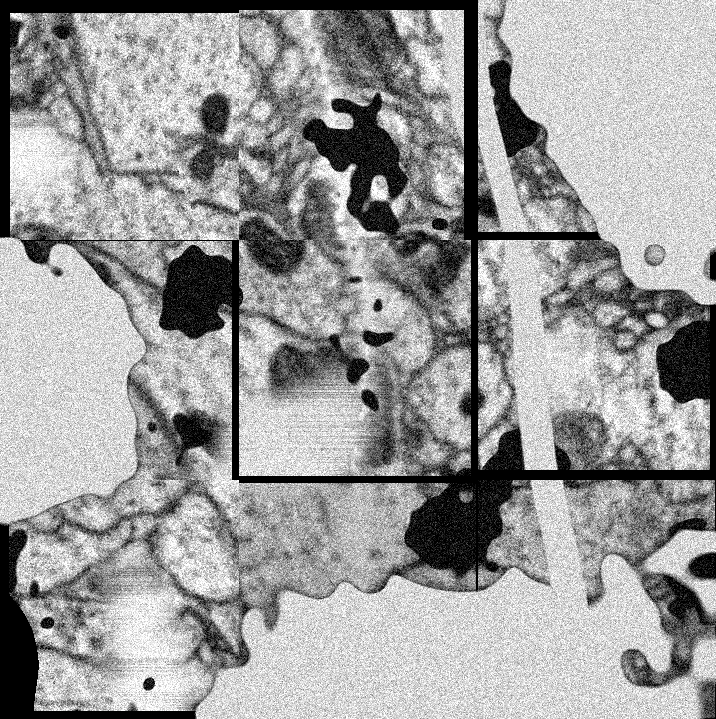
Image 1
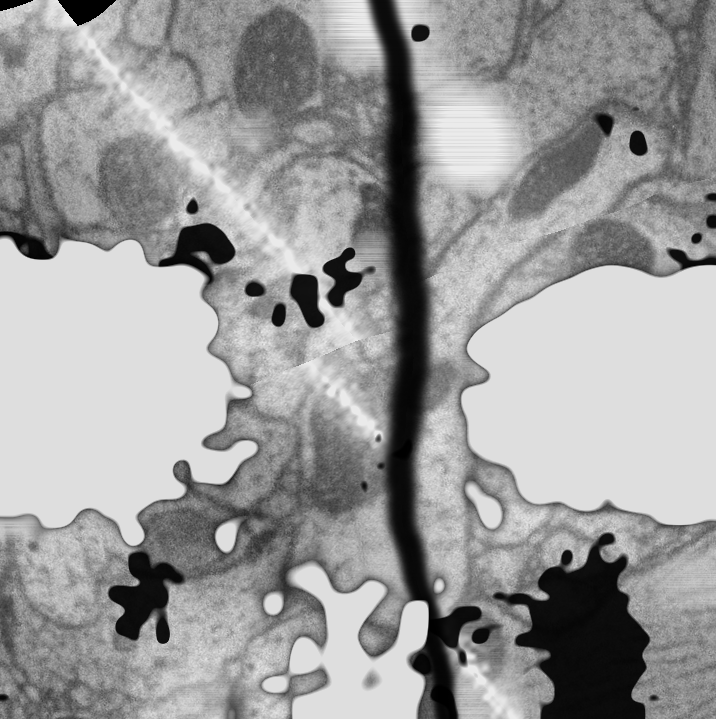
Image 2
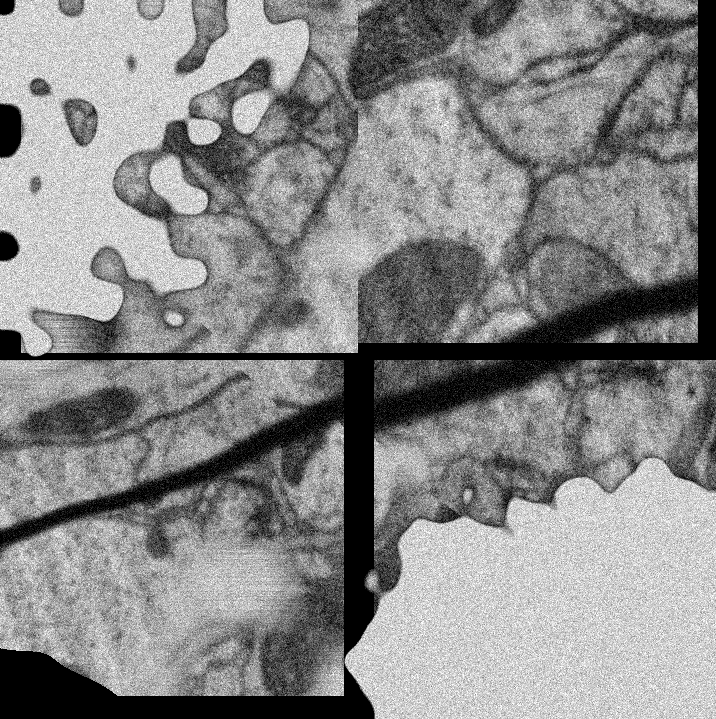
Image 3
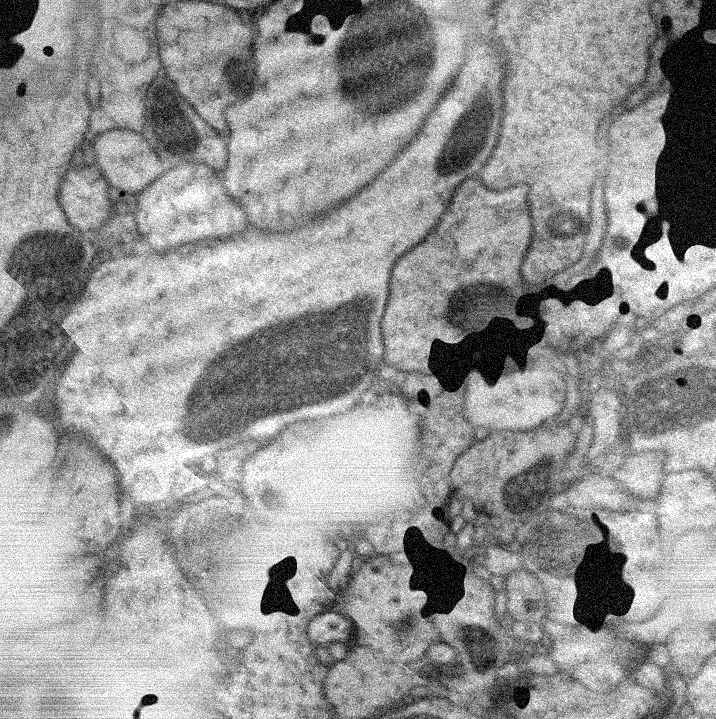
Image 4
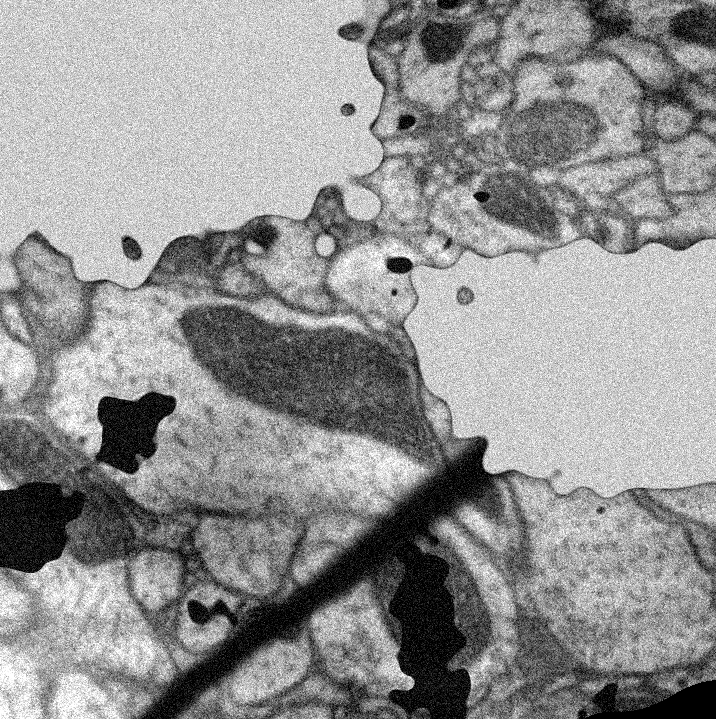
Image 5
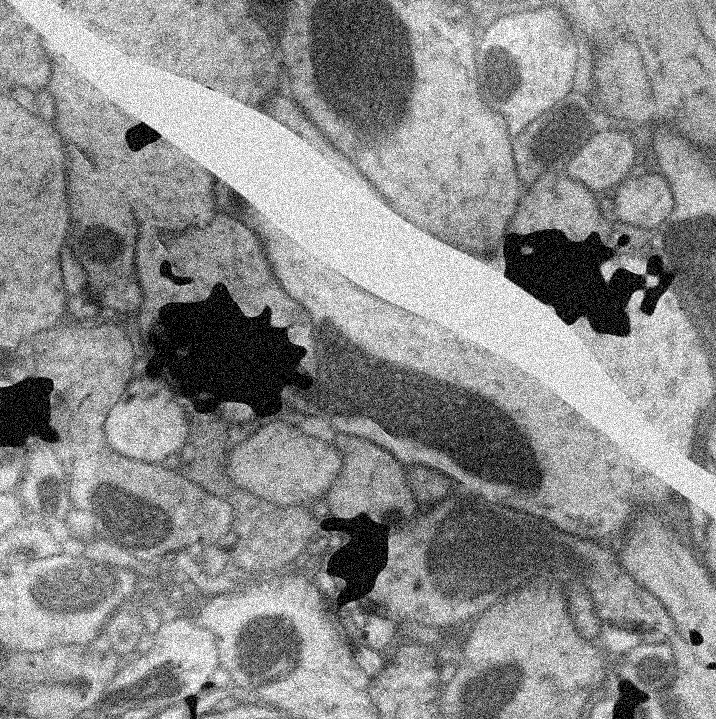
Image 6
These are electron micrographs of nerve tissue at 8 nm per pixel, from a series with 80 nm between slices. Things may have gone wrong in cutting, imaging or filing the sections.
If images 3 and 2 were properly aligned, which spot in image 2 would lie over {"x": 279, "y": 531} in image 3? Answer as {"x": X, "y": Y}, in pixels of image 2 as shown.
{"x": 352, "y": 139}

